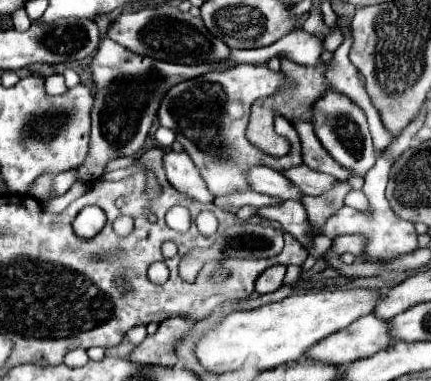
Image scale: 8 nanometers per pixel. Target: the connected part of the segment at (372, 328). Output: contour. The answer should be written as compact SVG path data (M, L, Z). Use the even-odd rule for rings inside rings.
M367 315L359 317L359 321L353 321L339 333L331 333L327 341L319 341L319 345L313 345L299 361L311 359L323 361L325 365L347 365L351 361L371 357L387 345L387 321Z

